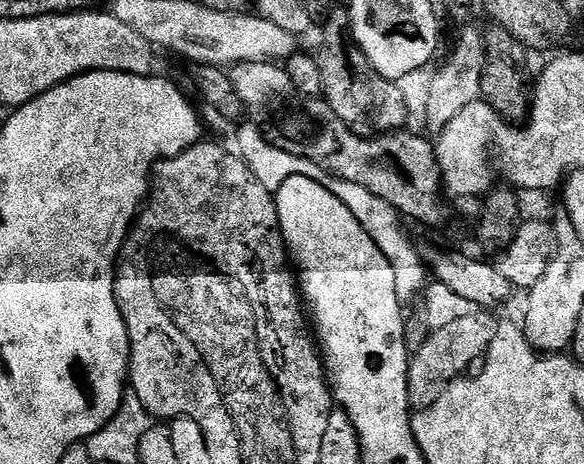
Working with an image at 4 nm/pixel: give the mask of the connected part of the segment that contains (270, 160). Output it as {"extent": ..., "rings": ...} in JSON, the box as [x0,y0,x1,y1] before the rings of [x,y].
{"extent":[237,125,427,304],"rings":[[[246,125],[239,130],[237,150],[243,161],[247,163],[247,167],[261,180],[261,184],[265,184],[267,190],[274,192],[281,188],[281,184],[285,184],[285,180],[289,180],[289,176],[309,176],[309,180],[325,183],[329,192],[336,194],[351,209],[353,216],[357,216],[357,220],[363,225],[365,232],[369,232],[369,236],[377,244],[377,248],[381,248],[381,252],[389,260],[396,277],[397,298],[399,302],[409,304],[409,301],[422,290],[425,276],[427,277],[427,268],[424,259],[422,262],[419,255],[407,255],[407,234],[403,231],[405,222],[399,211],[394,210],[389,204],[385,204],[385,200],[373,196],[373,192],[369,192],[357,184],[349,184],[349,180],[329,177],[321,167],[313,164],[307,158],[293,156],[289,152],[277,148],[263,135],[263,131],[258,126]]]}

